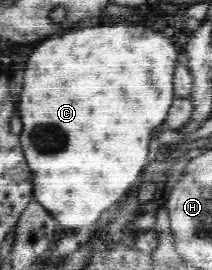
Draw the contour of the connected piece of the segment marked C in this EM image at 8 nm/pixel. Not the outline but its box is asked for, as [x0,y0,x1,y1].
[20,22,179,228]

